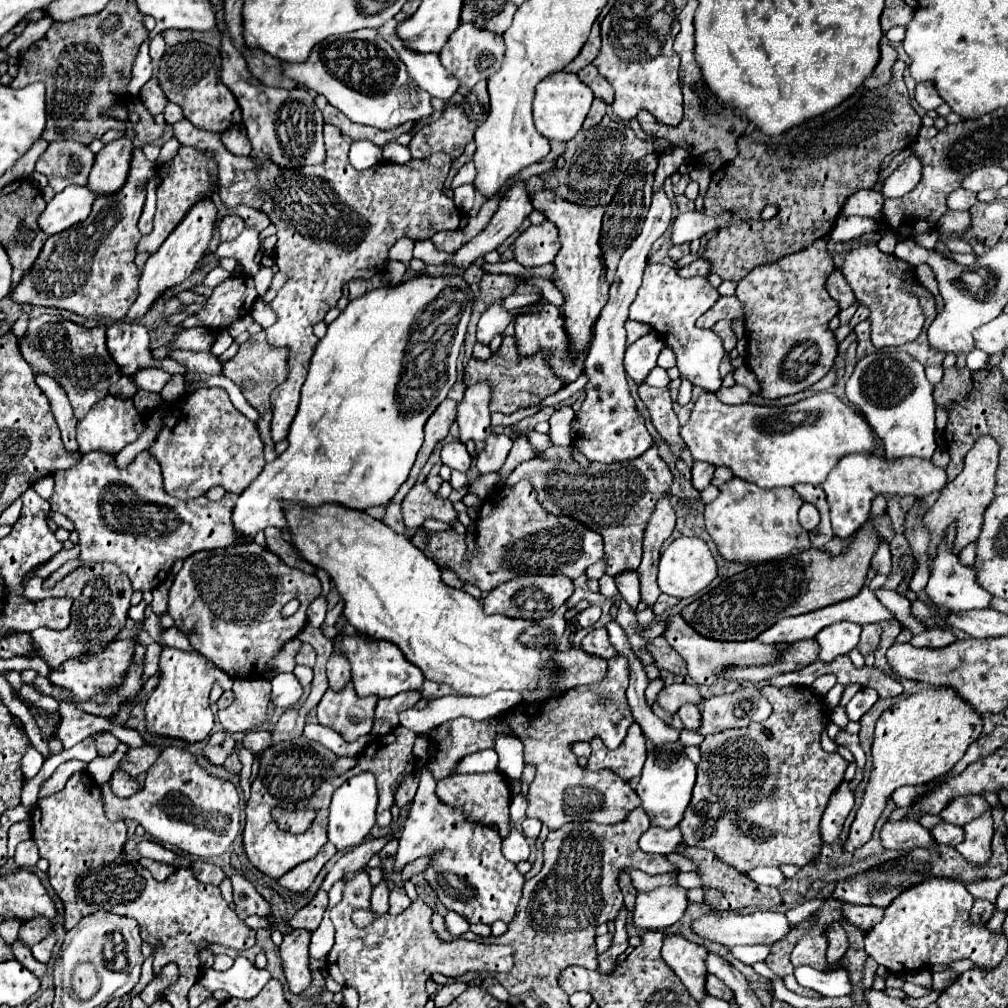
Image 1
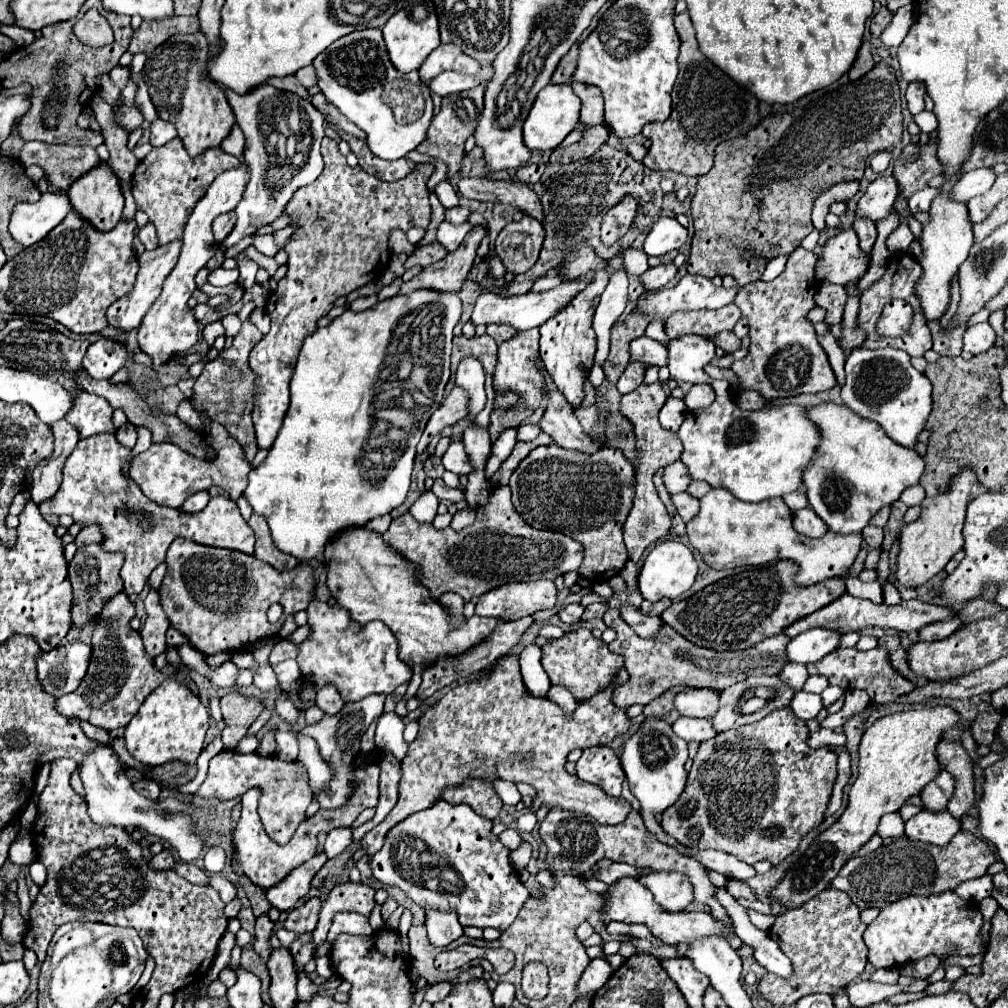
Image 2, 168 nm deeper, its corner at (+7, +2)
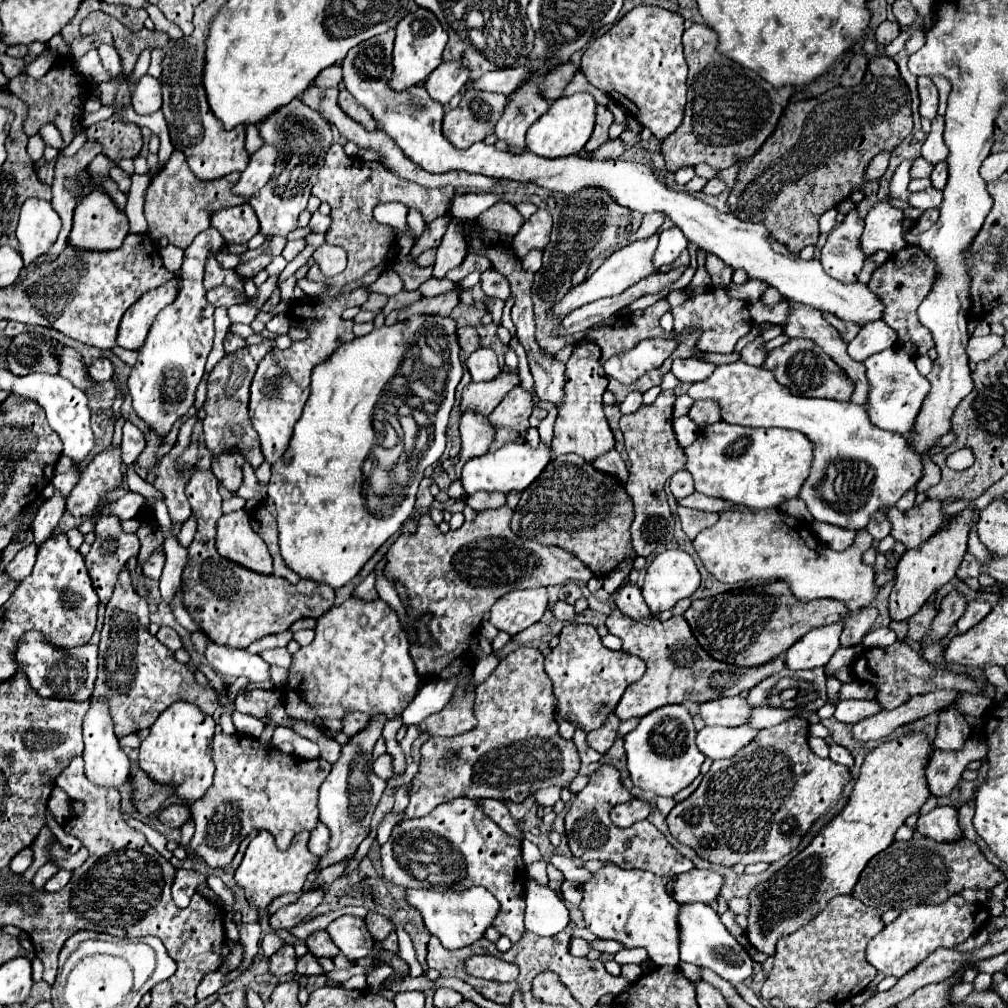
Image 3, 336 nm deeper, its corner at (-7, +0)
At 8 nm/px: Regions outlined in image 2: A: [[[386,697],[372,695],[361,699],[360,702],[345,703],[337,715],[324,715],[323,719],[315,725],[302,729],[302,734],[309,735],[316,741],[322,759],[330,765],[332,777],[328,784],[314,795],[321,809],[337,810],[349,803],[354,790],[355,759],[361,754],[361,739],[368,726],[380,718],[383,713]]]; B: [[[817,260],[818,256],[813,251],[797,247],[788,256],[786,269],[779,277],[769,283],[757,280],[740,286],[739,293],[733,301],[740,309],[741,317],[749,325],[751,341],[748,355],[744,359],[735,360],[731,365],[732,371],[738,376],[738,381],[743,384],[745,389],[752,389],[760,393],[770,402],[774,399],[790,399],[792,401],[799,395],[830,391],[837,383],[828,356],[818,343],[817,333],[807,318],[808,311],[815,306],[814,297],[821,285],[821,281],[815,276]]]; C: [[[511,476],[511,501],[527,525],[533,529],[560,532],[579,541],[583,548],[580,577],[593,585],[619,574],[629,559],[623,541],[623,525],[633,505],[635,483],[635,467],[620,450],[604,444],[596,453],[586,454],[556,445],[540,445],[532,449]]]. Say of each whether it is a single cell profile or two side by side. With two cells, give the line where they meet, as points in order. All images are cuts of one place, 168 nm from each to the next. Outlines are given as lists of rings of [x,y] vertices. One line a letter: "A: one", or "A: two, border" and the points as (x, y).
A: one
B: one
C: one

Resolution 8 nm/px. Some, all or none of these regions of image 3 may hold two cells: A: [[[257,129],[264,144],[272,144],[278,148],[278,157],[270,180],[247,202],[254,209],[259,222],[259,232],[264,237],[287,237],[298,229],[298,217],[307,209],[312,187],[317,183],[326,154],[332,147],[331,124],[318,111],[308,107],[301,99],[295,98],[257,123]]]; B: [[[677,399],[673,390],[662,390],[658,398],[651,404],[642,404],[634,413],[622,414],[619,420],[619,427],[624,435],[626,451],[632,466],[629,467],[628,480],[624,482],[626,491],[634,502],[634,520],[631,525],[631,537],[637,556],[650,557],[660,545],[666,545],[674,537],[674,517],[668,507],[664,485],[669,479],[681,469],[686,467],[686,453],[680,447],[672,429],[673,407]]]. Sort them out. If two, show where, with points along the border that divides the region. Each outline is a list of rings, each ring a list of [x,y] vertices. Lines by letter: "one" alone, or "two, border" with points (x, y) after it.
A: one
B: one

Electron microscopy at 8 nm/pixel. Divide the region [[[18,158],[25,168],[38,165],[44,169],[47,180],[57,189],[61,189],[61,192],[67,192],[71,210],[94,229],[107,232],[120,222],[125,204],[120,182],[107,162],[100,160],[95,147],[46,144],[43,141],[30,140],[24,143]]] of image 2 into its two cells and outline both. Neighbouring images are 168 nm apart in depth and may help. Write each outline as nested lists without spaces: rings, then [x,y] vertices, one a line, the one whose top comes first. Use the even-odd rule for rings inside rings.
[[[35,140],[24,143],[18,158],[25,168],[38,165],[44,169],[47,180],[61,192],[68,192],[74,181],[103,163],[95,147],[46,144]]]
[[[107,162],[101,163],[97,168],[91,169],[84,176],[80,177],[68,189],[67,195],[70,200],[71,210],[87,221],[99,232],[107,232],[118,224],[121,220],[124,207],[124,197],[120,190],[120,182],[116,175],[113,175],[111,167]]]

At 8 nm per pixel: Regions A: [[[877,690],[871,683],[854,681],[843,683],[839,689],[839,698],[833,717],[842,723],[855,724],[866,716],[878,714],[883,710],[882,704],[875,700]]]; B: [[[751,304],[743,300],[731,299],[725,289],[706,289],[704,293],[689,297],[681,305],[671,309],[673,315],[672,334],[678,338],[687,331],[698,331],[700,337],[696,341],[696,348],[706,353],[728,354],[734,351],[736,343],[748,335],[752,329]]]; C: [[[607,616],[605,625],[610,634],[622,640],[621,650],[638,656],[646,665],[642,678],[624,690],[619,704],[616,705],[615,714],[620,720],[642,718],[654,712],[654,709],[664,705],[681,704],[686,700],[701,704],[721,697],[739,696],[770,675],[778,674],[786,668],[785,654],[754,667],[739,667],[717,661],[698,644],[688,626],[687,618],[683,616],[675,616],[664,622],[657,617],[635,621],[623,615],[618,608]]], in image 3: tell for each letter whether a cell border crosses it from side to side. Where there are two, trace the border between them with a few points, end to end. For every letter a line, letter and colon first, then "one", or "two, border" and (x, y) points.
A: two, border (874, 699), (850, 697), (839, 700)
B: one
C: one

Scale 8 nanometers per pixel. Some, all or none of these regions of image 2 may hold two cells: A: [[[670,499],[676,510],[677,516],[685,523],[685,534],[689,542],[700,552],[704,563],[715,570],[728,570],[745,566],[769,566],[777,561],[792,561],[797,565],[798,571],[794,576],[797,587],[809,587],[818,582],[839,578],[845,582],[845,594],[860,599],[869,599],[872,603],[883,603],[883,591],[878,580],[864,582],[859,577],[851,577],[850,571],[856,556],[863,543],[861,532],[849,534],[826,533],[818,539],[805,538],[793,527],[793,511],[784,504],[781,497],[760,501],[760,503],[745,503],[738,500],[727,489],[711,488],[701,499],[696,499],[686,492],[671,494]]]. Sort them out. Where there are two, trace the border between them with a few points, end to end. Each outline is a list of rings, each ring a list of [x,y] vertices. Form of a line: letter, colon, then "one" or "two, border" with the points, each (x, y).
A: two, border (699, 499), (698, 511), (685, 524)

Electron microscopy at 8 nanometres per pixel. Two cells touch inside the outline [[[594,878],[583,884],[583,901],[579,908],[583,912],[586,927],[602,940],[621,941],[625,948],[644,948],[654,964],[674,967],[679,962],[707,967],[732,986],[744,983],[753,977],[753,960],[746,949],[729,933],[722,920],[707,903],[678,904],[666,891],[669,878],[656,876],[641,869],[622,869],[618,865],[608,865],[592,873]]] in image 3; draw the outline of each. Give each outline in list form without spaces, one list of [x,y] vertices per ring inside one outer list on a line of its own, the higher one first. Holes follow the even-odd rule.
[[[608,865],[592,873],[594,878],[583,884],[583,901],[579,908],[583,912],[586,927],[602,940],[621,941],[625,948],[644,948],[654,964],[674,967],[679,965],[681,930],[678,926],[681,904],[666,891],[669,878],[656,876],[641,869],[622,869],[618,865]]]
[[[707,903],[681,904],[678,926],[681,930],[679,962],[707,967],[732,986],[744,983],[753,977],[753,960],[746,949],[729,933],[722,920]]]

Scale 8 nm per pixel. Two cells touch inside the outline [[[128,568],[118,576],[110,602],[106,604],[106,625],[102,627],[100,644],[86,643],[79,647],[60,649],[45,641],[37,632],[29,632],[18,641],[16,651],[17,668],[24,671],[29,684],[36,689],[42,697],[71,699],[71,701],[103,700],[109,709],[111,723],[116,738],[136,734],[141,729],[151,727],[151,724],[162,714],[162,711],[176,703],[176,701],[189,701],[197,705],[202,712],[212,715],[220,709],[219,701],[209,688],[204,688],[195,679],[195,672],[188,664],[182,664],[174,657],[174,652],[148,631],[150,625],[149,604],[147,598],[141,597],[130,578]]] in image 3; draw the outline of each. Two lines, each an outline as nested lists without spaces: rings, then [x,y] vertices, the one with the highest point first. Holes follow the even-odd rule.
[[[128,568],[118,576],[110,602],[106,604],[106,625],[100,634],[97,679],[90,700],[103,700],[109,709],[111,723],[116,738],[136,734],[141,729],[151,727],[151,724],[162,714],[162,711],[176,703],[176,701],[189,701],[197,705],[202,712],[212,715],[220,709],[219,701],[209,688],[204,688],[195,679],[195,672],[188,664],[182,664],[174,657],[174,652],[148,631],[150,625],[149,604],[147,598],[141,597],[130,578]]]
[[[29,632],[18,641],[17,668],[24,671],[29,684],[42,697],[89,701],[97,679],[99,645],[86,643],[79,647],[60,649],[45,641],[37,632]]]

